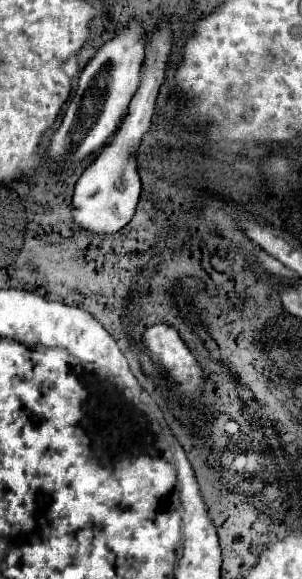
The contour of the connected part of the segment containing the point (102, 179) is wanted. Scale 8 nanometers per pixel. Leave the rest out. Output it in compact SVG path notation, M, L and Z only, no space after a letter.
M161 28L159 32L155 32L145 52L145 72L141 78L141 86L129 104L129 112L121 122L121 128L115 132L111 142L101 150L101 154L91 162L91 166L81 174L81 178L75 184L71 216L75 226L85 232L97 236L115 234L135 214L141 196L141 180L137 174L133 152L139 148L141 136L147 132L151 116L155 114L155 98L159 94L159 86L163 84L163 70L169 58L169 50L171 50L171 32L167 28Z

